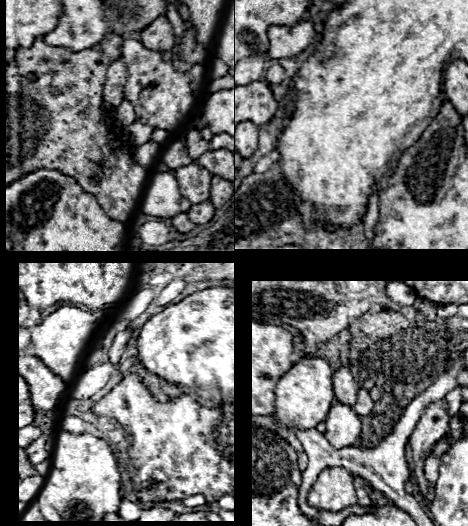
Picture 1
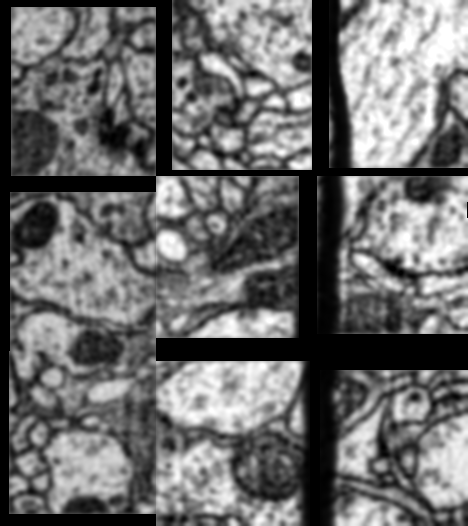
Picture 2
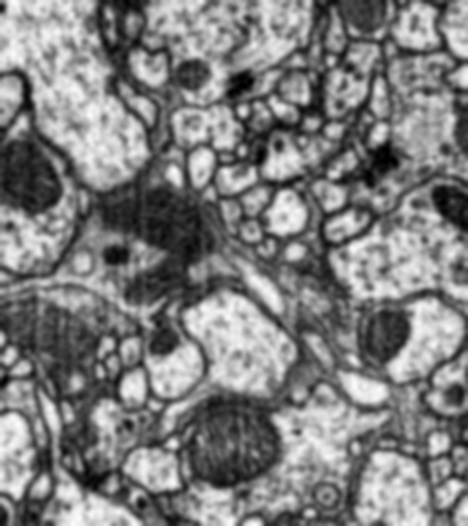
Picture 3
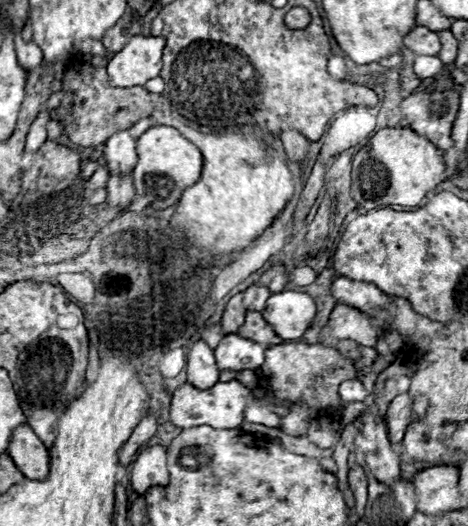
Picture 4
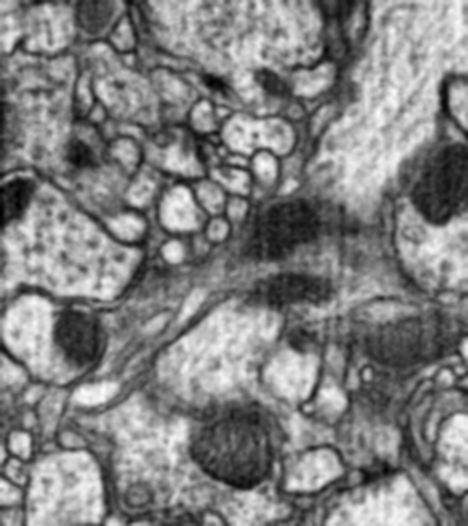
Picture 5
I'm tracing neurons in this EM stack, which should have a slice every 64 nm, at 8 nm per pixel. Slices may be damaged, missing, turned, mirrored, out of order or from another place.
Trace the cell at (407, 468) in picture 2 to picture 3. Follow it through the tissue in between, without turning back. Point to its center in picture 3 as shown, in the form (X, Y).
(19, 394)

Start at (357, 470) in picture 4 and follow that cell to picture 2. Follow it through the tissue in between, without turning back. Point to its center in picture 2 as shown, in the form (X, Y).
(146, 35)

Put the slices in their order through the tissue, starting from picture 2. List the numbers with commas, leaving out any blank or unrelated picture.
2, 1, 5, 3, 4

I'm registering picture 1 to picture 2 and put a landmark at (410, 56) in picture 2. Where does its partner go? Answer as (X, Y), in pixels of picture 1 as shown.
(410, 45)

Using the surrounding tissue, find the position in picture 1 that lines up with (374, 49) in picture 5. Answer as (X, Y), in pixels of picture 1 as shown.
(365, 18)

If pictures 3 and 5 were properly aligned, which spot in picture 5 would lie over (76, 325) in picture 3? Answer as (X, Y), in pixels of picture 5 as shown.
(390, 334)

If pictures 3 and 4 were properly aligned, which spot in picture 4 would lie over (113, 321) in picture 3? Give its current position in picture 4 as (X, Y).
(105, 217)

